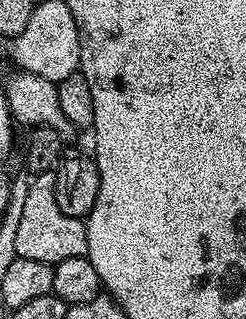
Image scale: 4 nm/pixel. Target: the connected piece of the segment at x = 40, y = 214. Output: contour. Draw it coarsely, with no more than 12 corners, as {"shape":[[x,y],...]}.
{"shape":[[54,172],[28,184],[17,257],[86,256],[86,224],[57,207]]}

